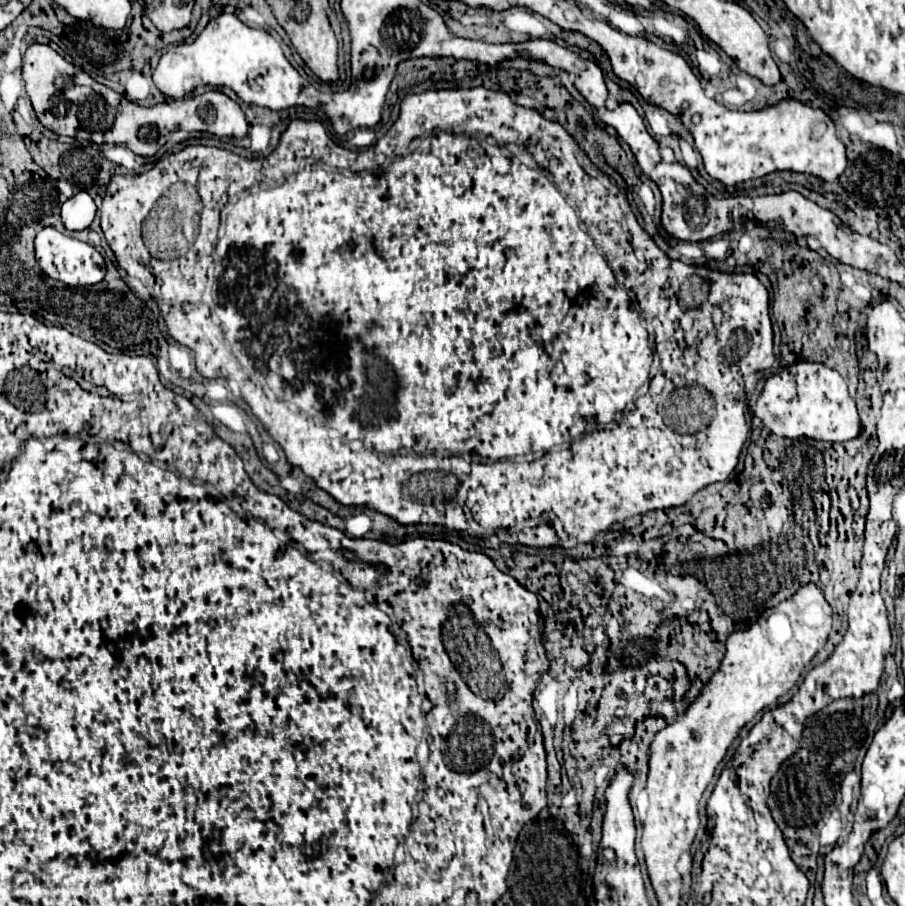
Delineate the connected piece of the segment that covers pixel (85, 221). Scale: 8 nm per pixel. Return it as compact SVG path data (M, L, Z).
M78 192L62 204L62 222L68 230L86 230L96 216L96 204L86 192Z

